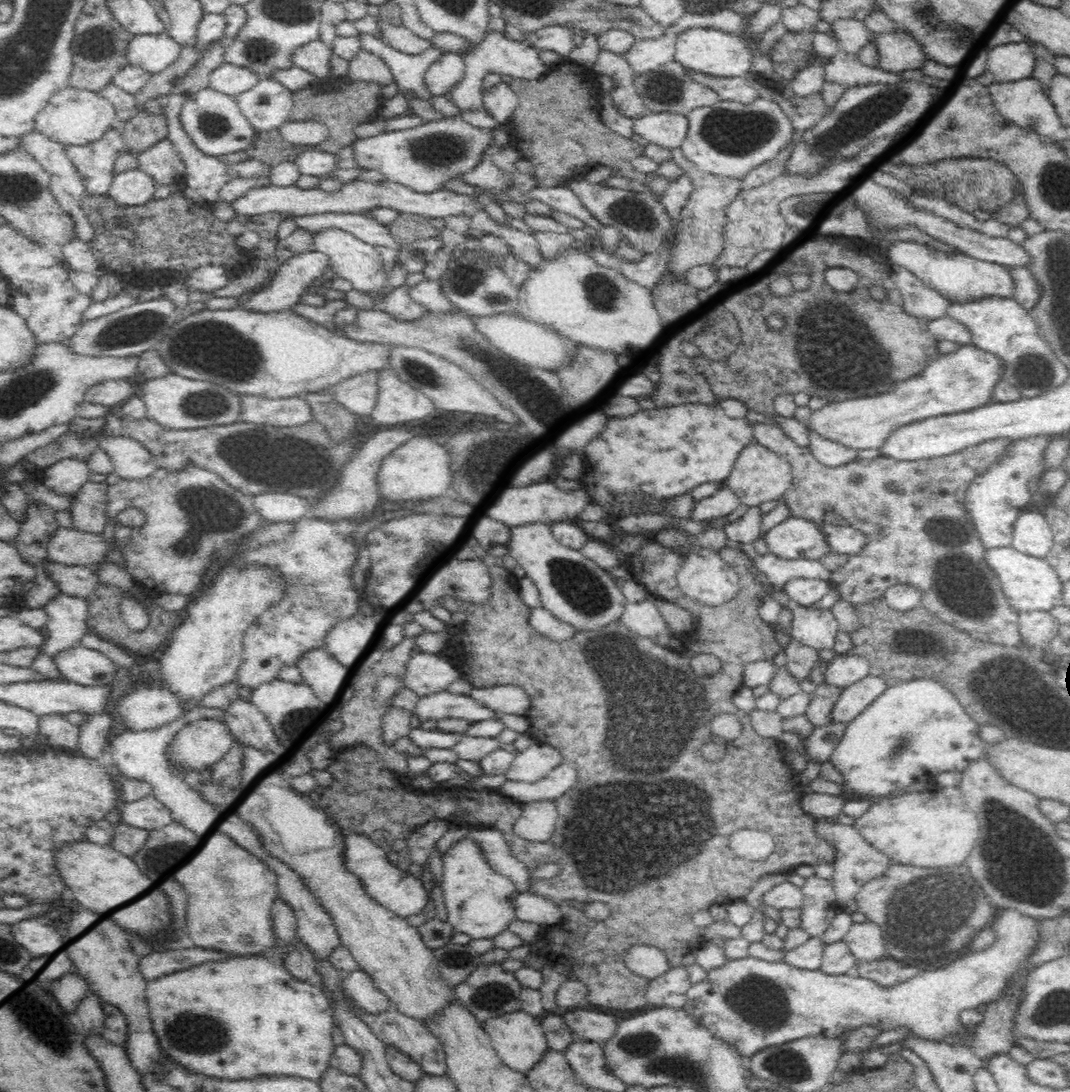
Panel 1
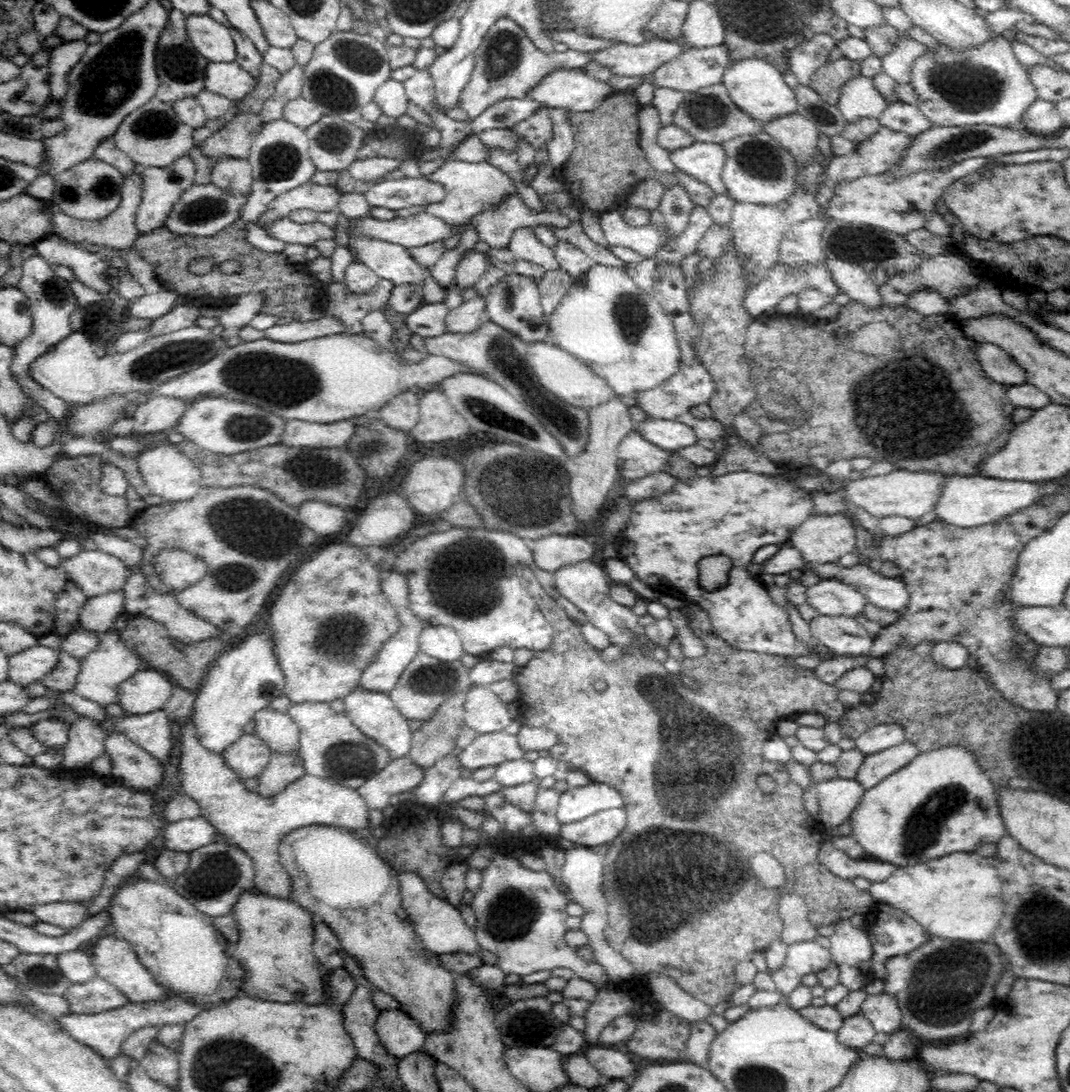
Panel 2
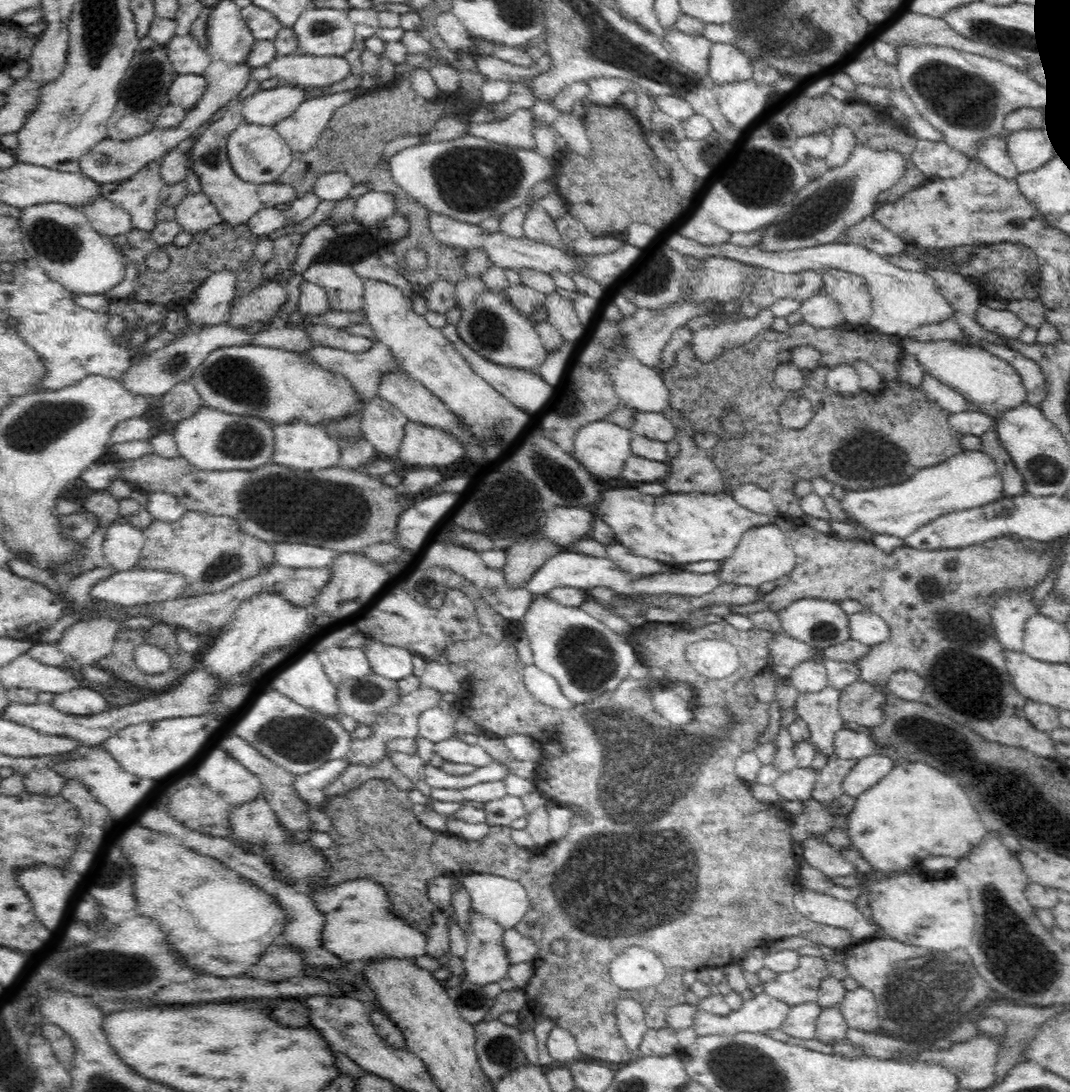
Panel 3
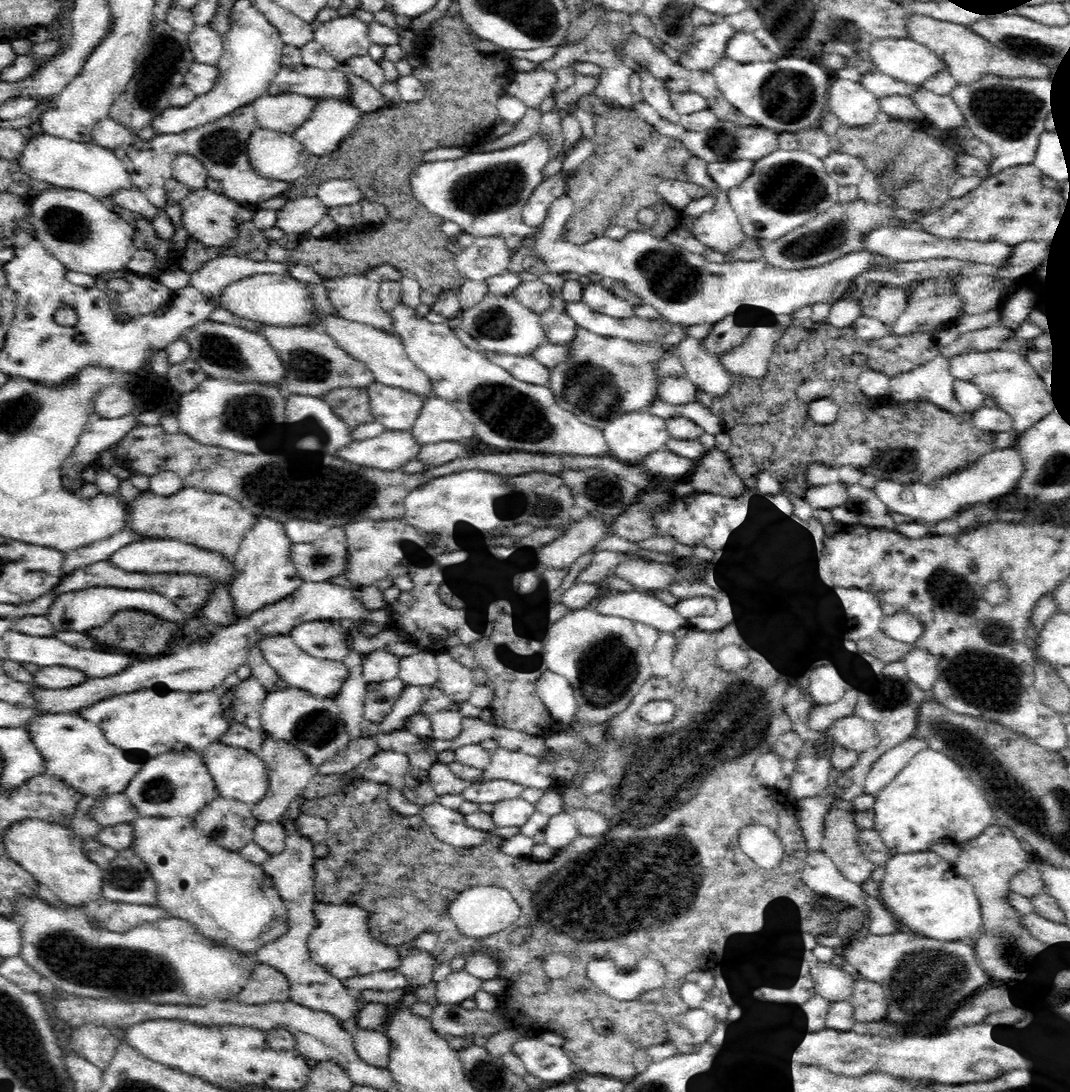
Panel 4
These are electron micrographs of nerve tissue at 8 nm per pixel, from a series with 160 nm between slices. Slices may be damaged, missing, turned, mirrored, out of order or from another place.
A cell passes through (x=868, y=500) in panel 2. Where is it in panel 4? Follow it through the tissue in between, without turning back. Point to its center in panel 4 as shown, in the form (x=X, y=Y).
(x=998, y=472)

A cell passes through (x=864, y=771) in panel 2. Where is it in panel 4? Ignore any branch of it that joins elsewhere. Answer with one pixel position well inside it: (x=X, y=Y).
(x=892, y=763)

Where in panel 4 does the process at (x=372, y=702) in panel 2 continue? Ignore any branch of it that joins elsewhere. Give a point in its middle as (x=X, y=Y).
(x=320, y=678)

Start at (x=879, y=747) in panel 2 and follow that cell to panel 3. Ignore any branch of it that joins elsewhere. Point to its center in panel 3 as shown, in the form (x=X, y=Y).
(x=850, y=745)

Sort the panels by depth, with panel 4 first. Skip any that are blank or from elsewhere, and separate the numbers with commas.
4, 3, 1, 2

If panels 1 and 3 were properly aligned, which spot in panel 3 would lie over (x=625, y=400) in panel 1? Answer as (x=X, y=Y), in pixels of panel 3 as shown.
(x=641, y=481)

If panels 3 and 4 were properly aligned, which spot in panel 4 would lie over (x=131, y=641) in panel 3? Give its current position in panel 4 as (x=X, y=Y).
(x=122, y=612)

